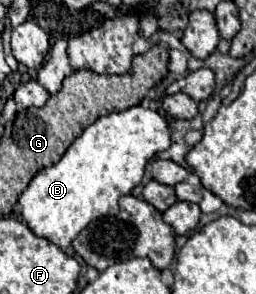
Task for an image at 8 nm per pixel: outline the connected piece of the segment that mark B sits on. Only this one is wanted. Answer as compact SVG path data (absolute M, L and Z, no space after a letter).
M136 105L100 117L84 129L56 165L42 169L30 181L28 189L20 195L22 217L34 235L50 239L60 249L70 251L70 243L90 221L116 215L118 199L142 181L146 163L168 147L168 119L154 109Z

